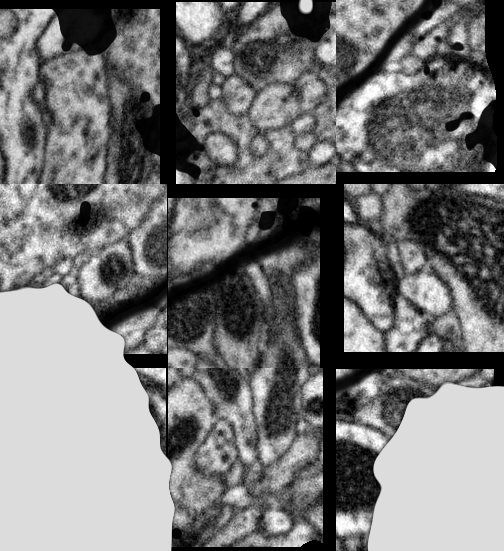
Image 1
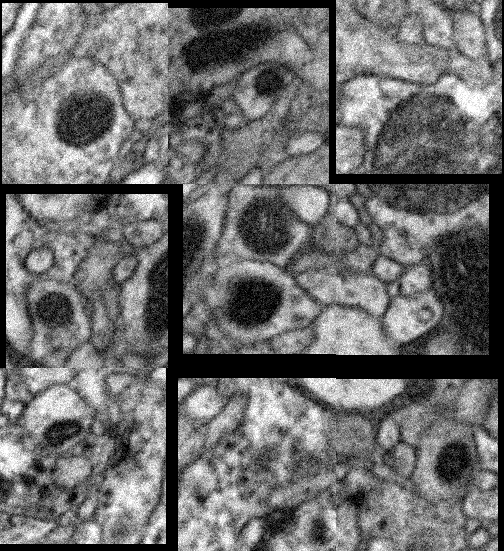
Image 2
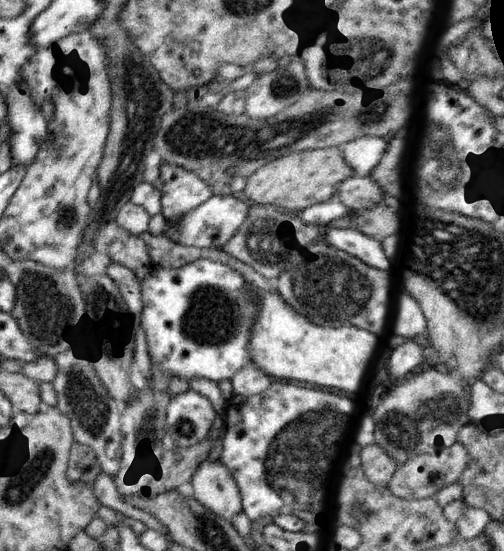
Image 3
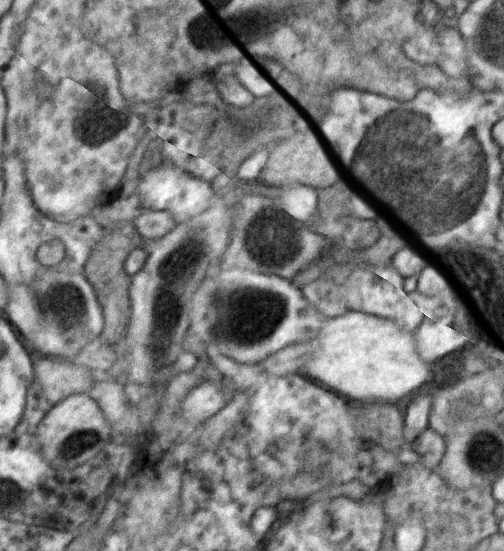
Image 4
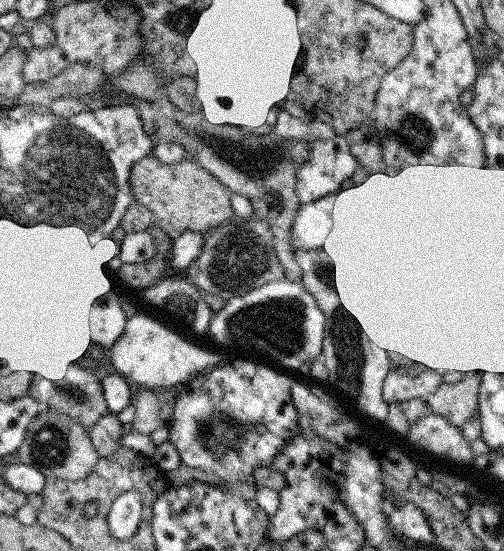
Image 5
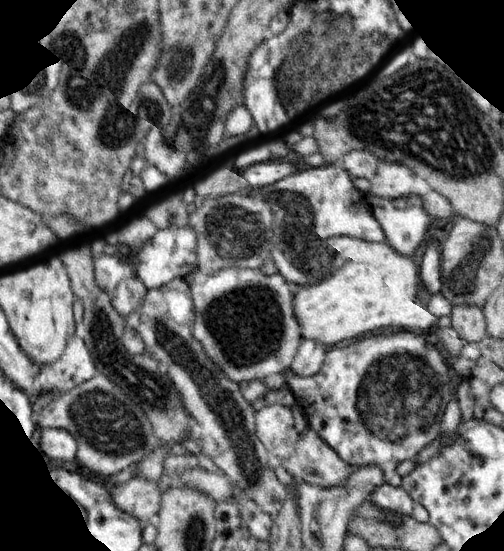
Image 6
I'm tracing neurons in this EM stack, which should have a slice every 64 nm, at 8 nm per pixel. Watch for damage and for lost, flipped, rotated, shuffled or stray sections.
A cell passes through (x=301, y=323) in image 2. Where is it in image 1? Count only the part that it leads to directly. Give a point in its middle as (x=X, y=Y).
(x=345, y=473)

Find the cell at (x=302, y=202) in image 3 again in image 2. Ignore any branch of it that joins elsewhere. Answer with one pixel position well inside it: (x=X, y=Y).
(x=312, y=183)

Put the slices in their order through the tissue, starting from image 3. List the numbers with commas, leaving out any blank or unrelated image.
3, 1, 6, 5, 4, 2

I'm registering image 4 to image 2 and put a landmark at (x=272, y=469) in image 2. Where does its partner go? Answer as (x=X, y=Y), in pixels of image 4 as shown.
(x=281, y=459)

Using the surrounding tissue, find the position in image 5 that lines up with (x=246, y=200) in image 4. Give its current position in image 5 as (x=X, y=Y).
(x=267, y=223)

